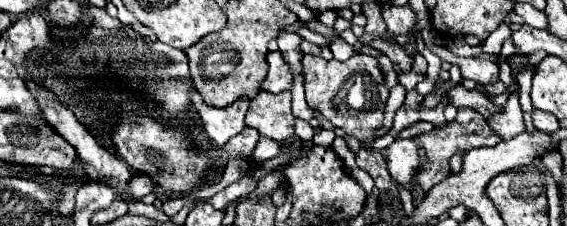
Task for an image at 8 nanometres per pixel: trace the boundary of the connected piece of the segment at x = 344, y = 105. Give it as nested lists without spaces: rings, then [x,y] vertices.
[[[355,52],[347,62],[339,62],[335,58],[325,60],[319,56],[305,54],[303,66],[305,70],[309,70],[309,78],[305,84],[307,104],[311,108],[321,110],[333,126],[339,126],[349,136],[359,140],[361,148],[357,152],[357,166],[371,174],[381,196],[391,194],[389,190],[393,188],[393,180],[387,170],[387,162],[381,152],[371,148],[371,144],[375,142],[375,132],[383,126],[383,114],[389,96],[389,88],[385,86],[385,74],[379,66],[379,58]]]

